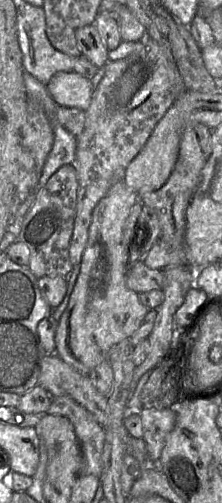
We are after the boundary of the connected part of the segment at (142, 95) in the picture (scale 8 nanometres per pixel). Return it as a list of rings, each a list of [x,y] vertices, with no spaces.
[[[144,38],[140,50],[121,60],[108,60],[105,64],[104,77],[93,93],[90,106],[85,110],[84,130],[77,138],[75,159],[71,163],[76,169],[78,181],[76,217],[69,246],[73,266],[81,263],[95,206],[113,185],[124,181],[128,165],[146,144],[159,120],[184,91],[187,90],[175,62],[170,62],[162,48],[150,38]]]

